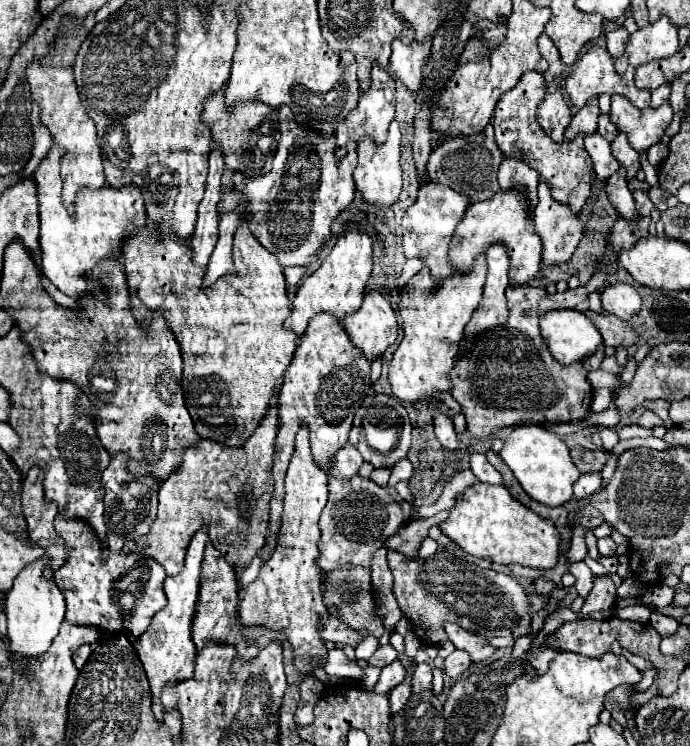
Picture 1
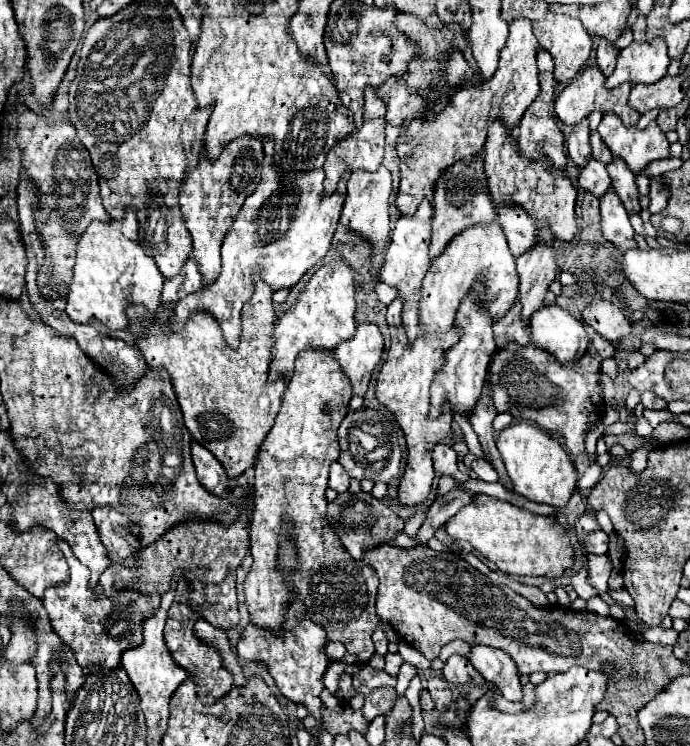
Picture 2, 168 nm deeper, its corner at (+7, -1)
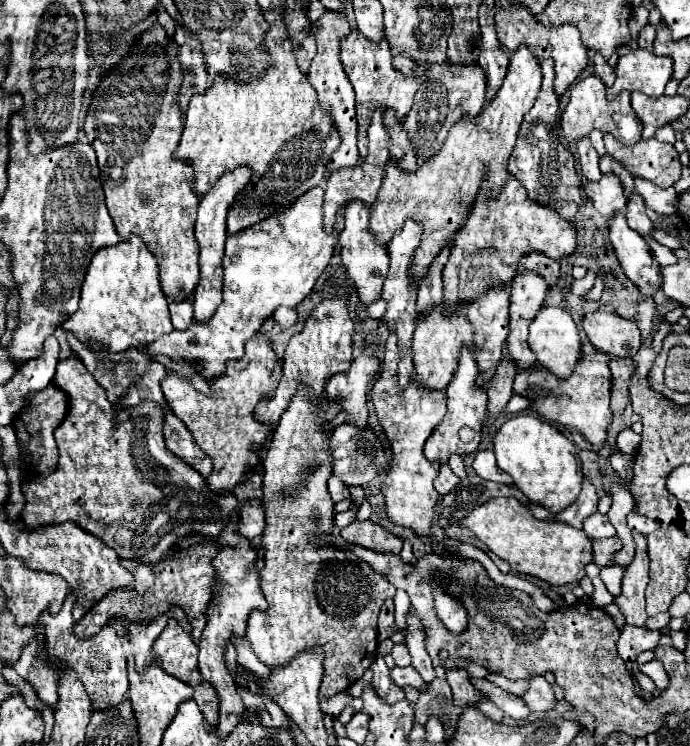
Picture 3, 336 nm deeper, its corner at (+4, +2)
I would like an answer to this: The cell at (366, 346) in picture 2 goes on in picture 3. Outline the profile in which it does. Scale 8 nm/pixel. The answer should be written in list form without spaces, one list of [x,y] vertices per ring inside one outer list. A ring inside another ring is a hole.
[[[360,354],[350,366],[348,372],[332,376],[326,384],[326,396],[330,402],[340,402],[340,410],[348,414],[346,424],[352,424],[360,430],[368,426],[368,408],[366,394],[370,382],[376,378],[380,370],[380,362],[374,356]]]

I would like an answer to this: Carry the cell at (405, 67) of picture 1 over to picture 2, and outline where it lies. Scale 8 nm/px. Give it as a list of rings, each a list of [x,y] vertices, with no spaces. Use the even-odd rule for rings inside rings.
[[[405,75],[387,79],[381,87],[377,87],[377,95],[387,103],[387,121],[391,125],[403,125],[413,117],[423,117],[425,101],[415,95],[405,83]]]

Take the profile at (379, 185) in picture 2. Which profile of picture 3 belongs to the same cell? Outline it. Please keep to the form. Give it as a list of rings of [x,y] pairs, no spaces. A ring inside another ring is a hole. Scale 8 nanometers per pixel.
[[[358,200],[346,206],[344,218],[346,218],[346,226],[340,232],[340,246],[342,246],[342,264],[346,268],[346,274],[358,294],[358,300],[362,304],[372,304],[380,298],[382,292],[382,284],[386,280],[388,274],[388,252],[382,244],[376,242],[376,238],[372,236],[372,232],[368,230],[368,220],[370,220],[370,212],[372,208],[368,208],[366,204],[360,204]]]

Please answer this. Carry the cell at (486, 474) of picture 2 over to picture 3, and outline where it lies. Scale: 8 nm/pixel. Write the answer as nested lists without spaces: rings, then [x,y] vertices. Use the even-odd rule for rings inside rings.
[[[480,450],[474,458],[472,468],[476,470],[476,474],[484,480],[492,480],[492,482],[502,482],[502,484],[512,484],[512,478],[498,468],[496,460],[494,460],[494,452],[490,450]]]

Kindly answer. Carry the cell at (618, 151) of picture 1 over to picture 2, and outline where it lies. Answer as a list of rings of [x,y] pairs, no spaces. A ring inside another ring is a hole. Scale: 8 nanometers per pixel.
[[[613,157],[611,163],[607,163],[607,169],[609,169],[609,175],[611,175],[611,187],[613,191],[621,197],[627,213],[639,213],[641,207],[639,207],[639,191],[637,191],[637,185],[635,185],[635,175],[633,171],[629,171],[627,163],[623,163],[623,159],[619,157]]]

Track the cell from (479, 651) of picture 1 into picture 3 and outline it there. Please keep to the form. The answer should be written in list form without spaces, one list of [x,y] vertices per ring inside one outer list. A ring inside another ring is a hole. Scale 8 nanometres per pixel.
[[[544,676],[530,678],[530,688],[524,694],[524,702],[532,712],[546,712],[556,706],[556,696],[552,686],[546,682]]]

